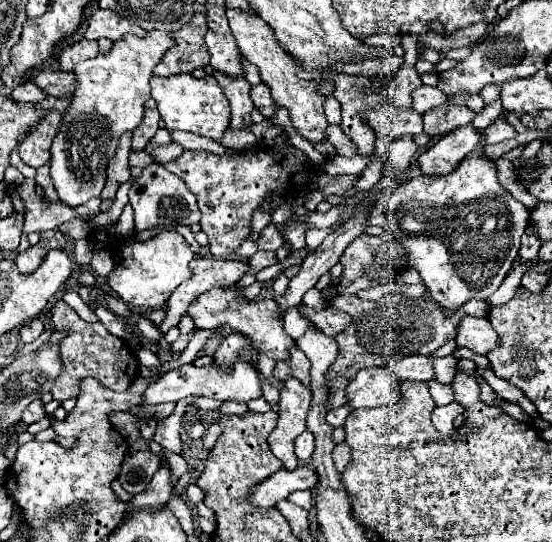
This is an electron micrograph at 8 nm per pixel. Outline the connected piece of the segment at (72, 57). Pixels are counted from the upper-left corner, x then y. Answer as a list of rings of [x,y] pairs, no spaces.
[[[79,40],[67,48],[63,48],[61,52],[61,70],[65,72],[73,72],[73,68],[81,62],[81,60],[89,60],[95,58],[99,54],[99,46],[97,42],[89,42],[89,40]]]

